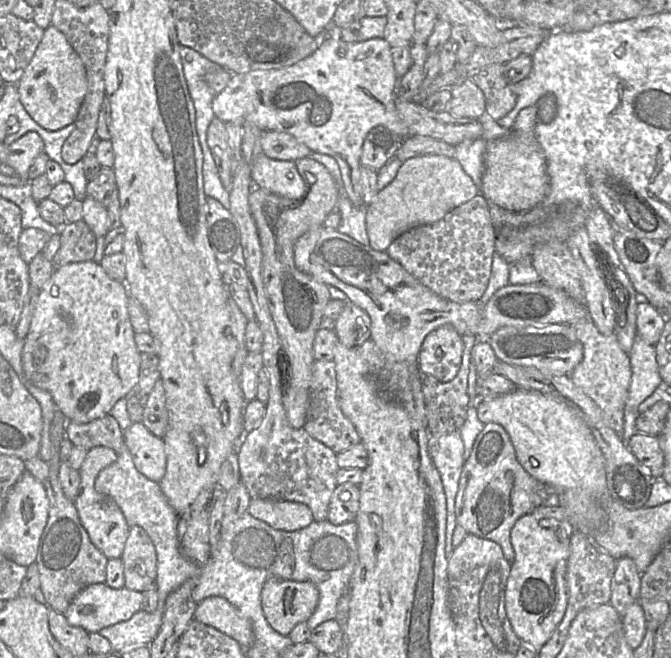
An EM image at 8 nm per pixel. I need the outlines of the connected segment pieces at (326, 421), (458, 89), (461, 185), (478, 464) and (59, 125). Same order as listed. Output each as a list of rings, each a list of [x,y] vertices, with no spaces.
[[[314,360],[309,390],[309,408],[302,427],[311,437],[336,454],[360,443],[360,436],[352,422],[343,414],[337,394],[337,378],[333,360]]]
[[[472,78],[456,85],[446,110],[455,117],[478,119],[485,112],[486,100]]]
[[[441,155],[412,157],[402,162],[394,180],[378,192],[375,200],[365,205],[369,247],[376,251],[386,251],[404,232],[441,220],[451,210],[478,194],[479,189],[455,157]]]
[[[484,424],[464,463],[455,500],[456,523],[468,534],[496,542],[505,558],[512,563],[515,553],[511,544],[511,530],[523,515],[532,512],[532,493],[539,484],[518,462],[511,439],[503,426]]]
[[[50,25],[17,84],[19,99],[29,116],[42,128],[58,131],[75,123],[87,92],[84,64],[65,35]]]

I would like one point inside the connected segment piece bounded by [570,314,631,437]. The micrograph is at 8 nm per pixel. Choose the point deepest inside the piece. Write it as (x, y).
(604, 372)

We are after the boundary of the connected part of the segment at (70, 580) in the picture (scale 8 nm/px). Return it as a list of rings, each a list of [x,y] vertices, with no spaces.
[[[55,407],[50,425],[51,459],[47,462],[49,476],[44,485],[49,499],[48,520],[38,547],[36,563],[40,574],[40,589],[44,593],[46,605],[64,614],[75,596],[85,587],[105,583],[107,557],[91,542],[88,533],[82,526],[73,501],[63,493],[59,483],[60,448],[65,434],[67,419]]]

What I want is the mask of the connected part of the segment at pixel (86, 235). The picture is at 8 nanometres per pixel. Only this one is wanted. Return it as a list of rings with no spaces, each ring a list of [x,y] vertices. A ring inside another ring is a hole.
[[[83,220],[65,223],[60,228],[60,248],[52,264],[54,269],[74,262],[93,260],[97,238]]]

